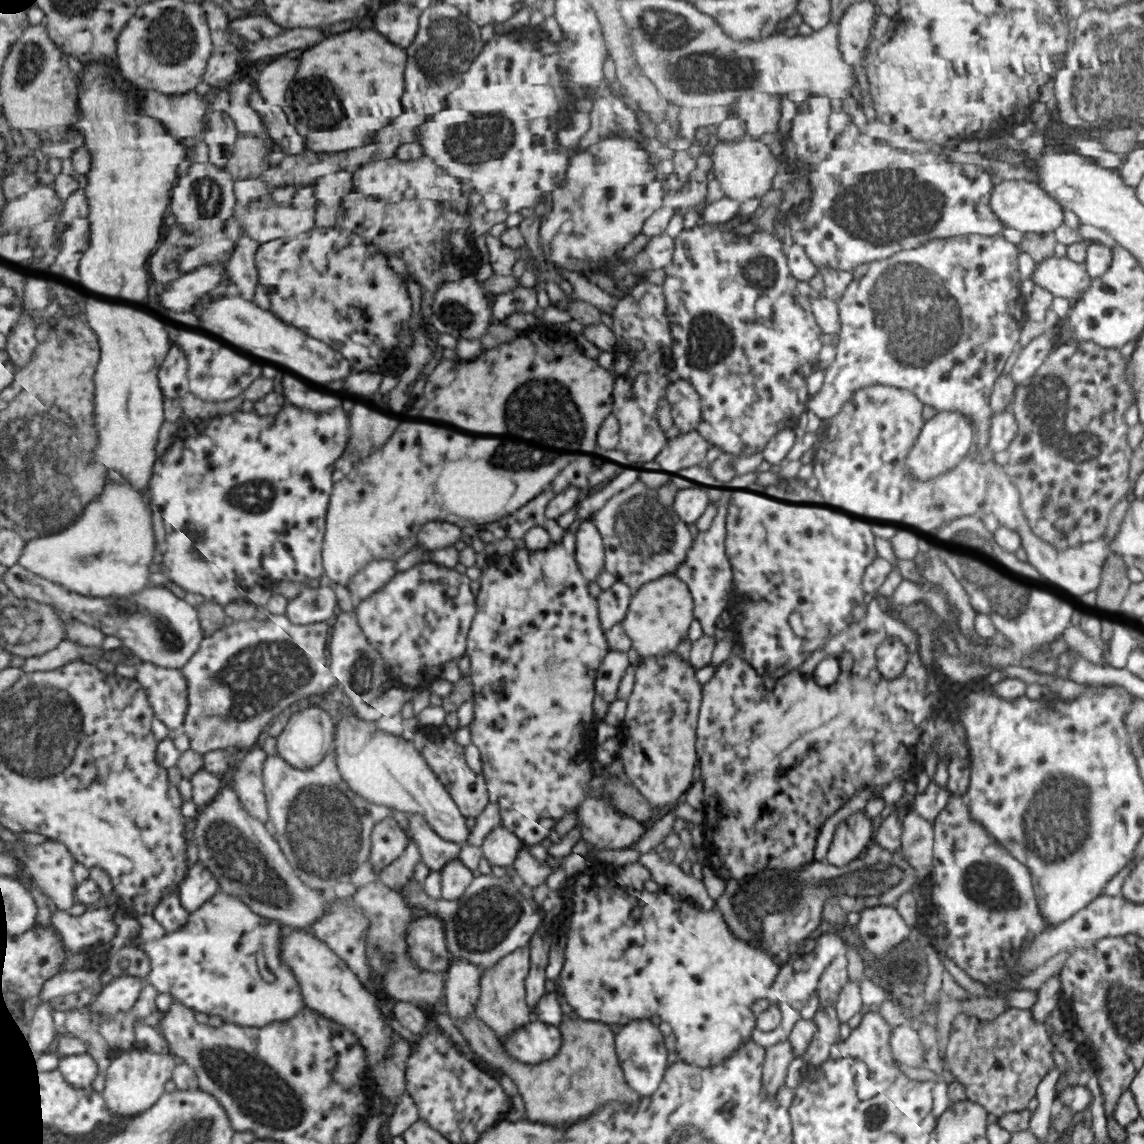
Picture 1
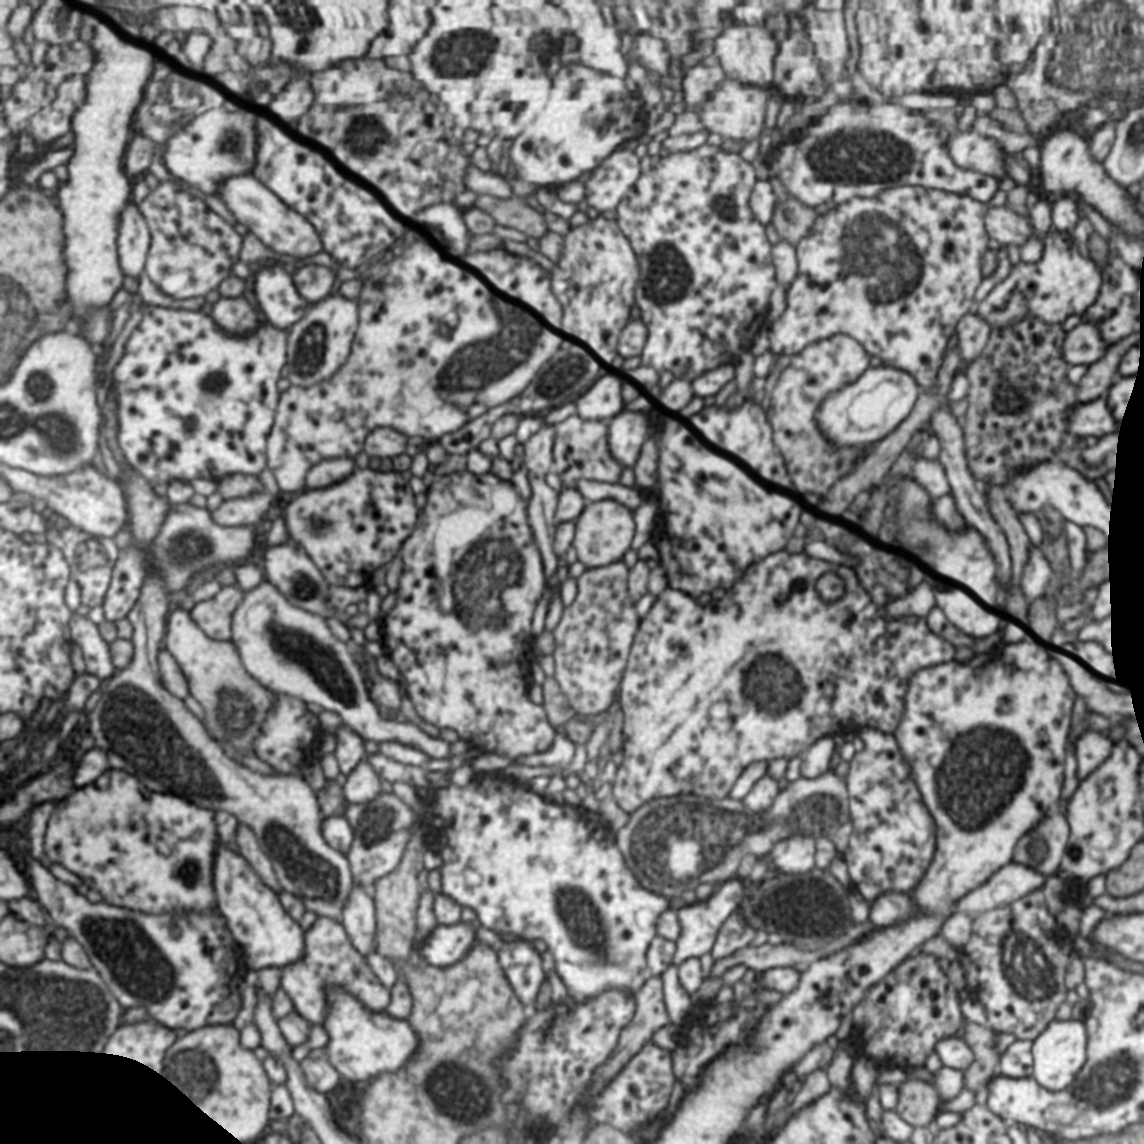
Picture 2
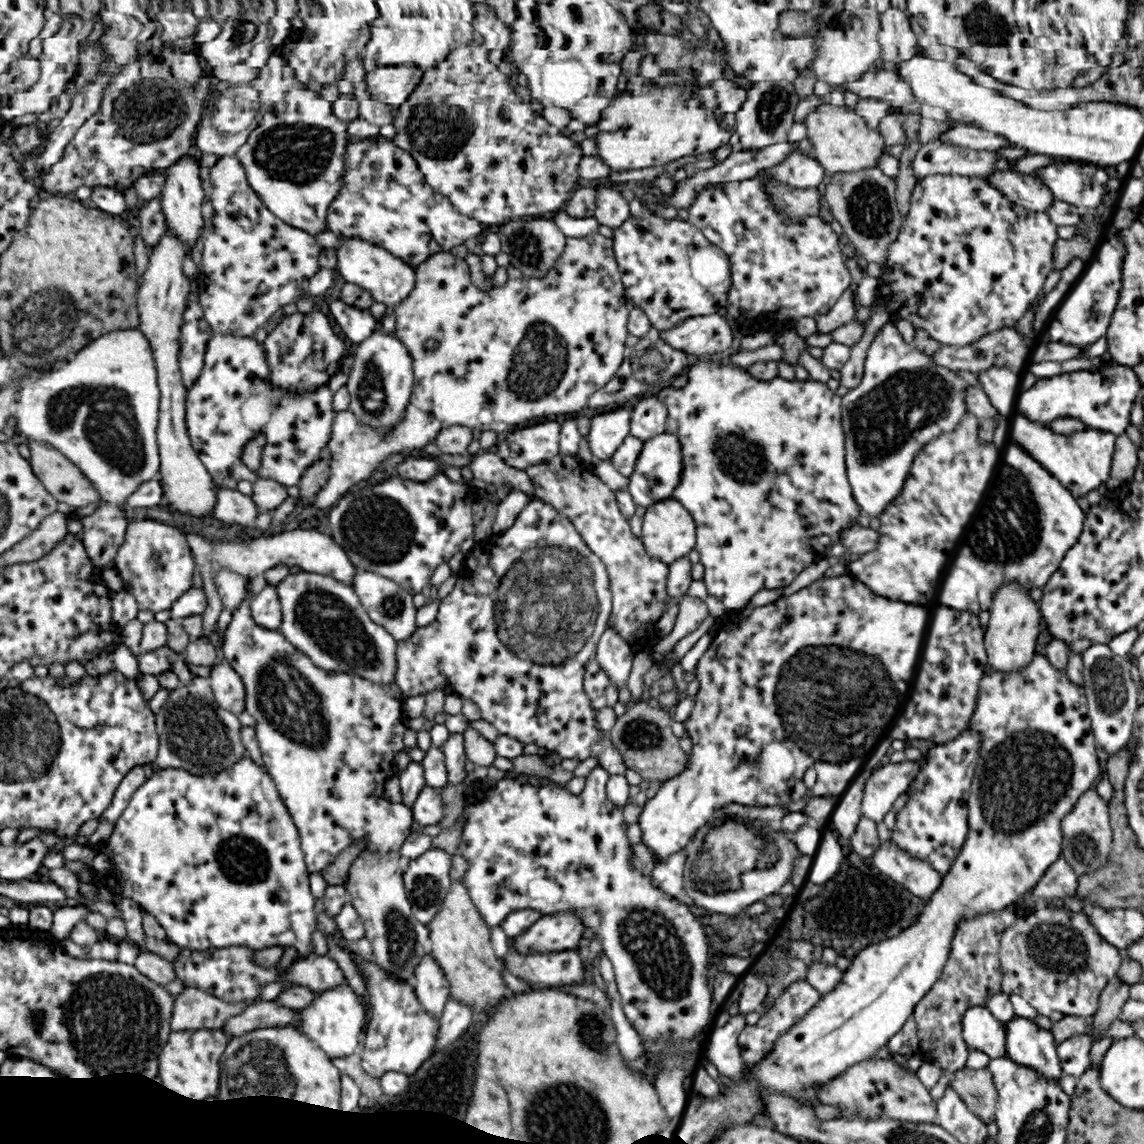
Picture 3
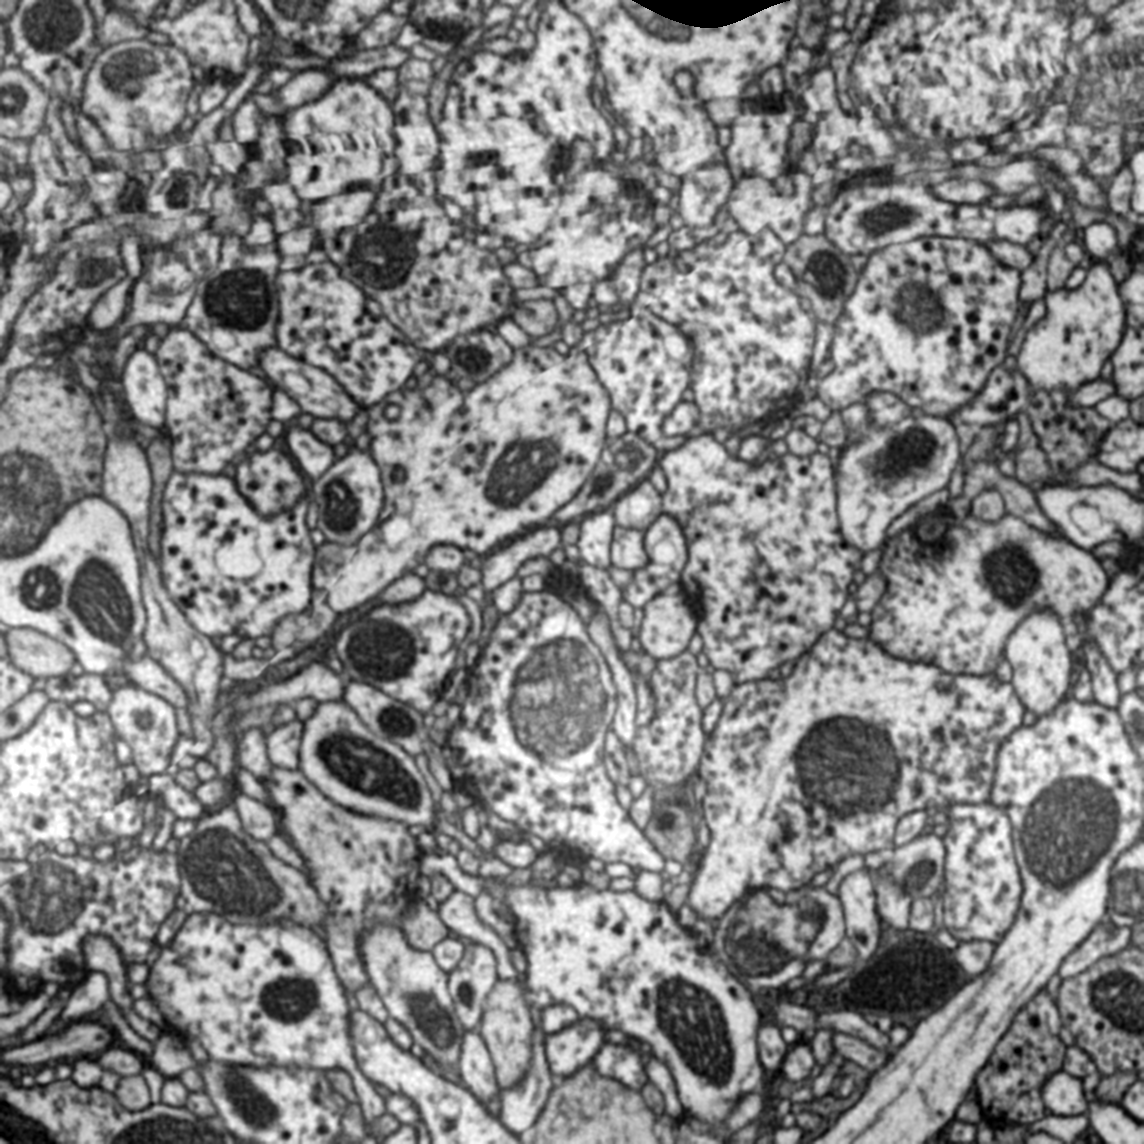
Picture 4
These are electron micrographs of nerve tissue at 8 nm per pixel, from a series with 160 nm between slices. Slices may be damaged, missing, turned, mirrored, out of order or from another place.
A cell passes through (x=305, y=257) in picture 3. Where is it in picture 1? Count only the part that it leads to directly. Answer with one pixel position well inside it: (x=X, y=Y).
(x=224, y=359)

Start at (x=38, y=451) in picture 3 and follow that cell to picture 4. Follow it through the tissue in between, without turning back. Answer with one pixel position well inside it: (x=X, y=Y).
(x=42, y=657)

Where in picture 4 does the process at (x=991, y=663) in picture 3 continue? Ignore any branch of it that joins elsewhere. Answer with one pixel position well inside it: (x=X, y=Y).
(x=1037, y=651)

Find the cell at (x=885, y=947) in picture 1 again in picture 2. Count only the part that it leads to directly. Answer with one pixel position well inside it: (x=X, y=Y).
(x=796, y=854)

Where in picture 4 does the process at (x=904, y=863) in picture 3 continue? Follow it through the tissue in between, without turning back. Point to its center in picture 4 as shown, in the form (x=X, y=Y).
(x=973, y=957)

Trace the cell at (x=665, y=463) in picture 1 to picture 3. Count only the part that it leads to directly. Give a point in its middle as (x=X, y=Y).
(x=764, y=462)

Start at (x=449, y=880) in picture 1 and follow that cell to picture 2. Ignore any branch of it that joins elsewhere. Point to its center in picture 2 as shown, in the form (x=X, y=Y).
(x=364, y=784)

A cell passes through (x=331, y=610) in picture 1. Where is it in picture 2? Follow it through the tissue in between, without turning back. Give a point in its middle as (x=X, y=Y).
(x=246, y=512)

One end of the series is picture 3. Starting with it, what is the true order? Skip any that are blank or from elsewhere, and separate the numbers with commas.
3, 4, 2, 1

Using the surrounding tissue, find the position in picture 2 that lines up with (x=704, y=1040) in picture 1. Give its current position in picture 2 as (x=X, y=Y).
(x=591, y=955)

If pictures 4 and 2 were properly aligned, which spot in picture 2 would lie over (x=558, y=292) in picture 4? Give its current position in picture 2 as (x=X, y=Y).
(x=540, y=190)

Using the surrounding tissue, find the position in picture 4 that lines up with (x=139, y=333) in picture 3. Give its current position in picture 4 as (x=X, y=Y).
(x=111, y=497)

